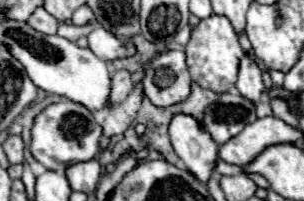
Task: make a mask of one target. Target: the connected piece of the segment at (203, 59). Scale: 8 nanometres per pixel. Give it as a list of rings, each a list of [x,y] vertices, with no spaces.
[[[209,16],[197,24],[197,28],[191,32],[191,40],[185,48],[187,54],[187,70],[191,74],[191,80],[197,82],[201,88],[213,90],[213,92],[229,92],[237,82],[237,70],[239,62],[243,58],[243,50],[239,46],[239,38],[235,30],[231,28],[231,22],[225,16]]]

